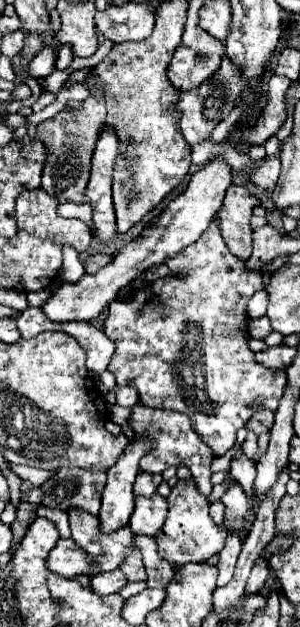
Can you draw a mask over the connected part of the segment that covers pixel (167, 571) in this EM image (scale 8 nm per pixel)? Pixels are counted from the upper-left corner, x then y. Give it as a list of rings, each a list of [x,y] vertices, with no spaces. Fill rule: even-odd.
[[[135,535],[135,545],[141,549],[141,555],[143,555],[143,563],[147,569],[147,587],[163,587],[165,589],[171,583],[171,577],[175,573],[173,565],[159,557],[153,537]]]

